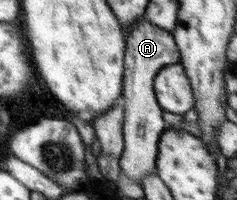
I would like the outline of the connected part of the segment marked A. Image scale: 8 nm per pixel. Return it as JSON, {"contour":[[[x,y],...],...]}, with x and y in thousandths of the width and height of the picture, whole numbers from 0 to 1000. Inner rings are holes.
{"contour":[[[595,80],[536,170],[532,260],[532,445],[519,450],[527,585],[519,625],[523,745],[506,785],[506,855],[557,905],[595,920],[612,870],[662,845],[667,730],[709,625],[688,595],[684,530],[667,515],[650,450],[650,395],[679,350],[679,325],[755,315],[759,255],[738,235],[730,165],[679,145]]]}

